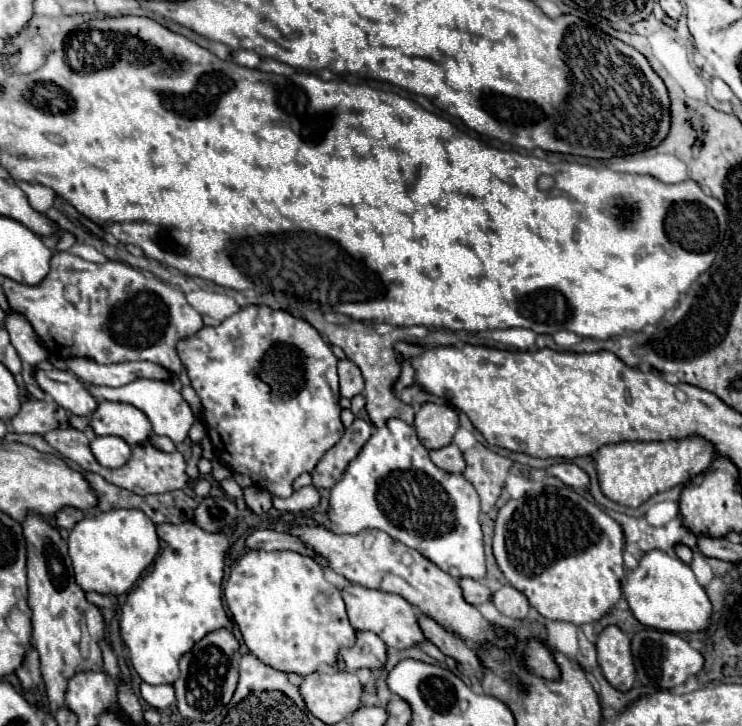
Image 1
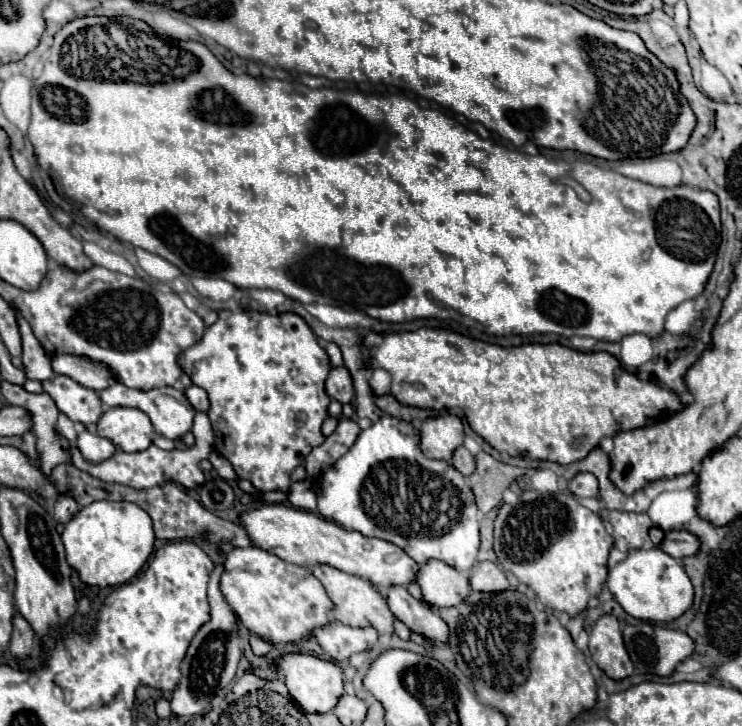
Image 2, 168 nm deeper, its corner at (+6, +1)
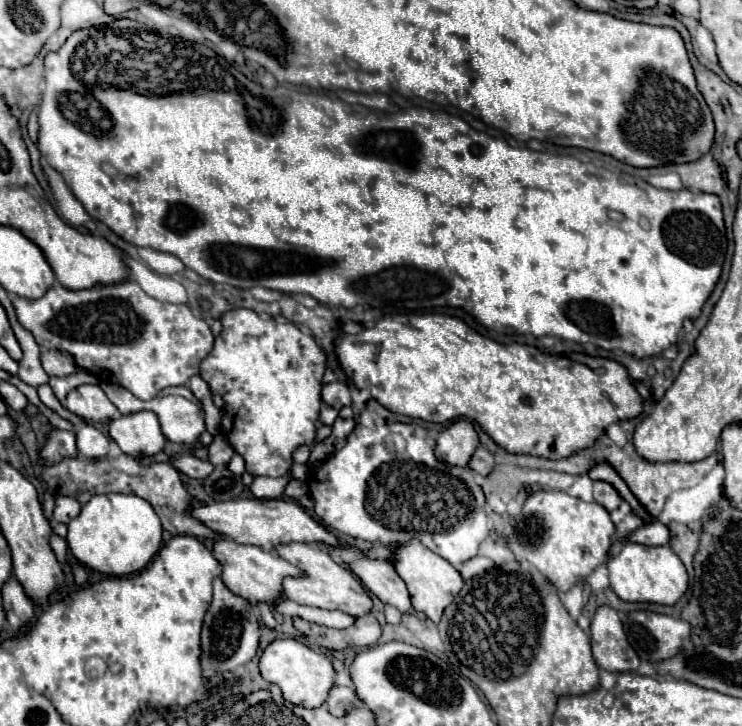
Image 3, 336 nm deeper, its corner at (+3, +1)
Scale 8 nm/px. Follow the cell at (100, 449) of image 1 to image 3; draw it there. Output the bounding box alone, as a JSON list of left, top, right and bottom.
[75,424,109,460]

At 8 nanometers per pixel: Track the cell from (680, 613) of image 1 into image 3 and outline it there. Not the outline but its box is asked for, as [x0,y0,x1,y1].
[607,542,687,604]

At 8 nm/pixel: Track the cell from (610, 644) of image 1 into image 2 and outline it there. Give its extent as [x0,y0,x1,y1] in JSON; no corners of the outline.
[590,616,634,680]

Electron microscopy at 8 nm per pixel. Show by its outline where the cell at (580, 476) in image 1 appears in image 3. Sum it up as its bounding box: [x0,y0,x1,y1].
[593,482,623,512]

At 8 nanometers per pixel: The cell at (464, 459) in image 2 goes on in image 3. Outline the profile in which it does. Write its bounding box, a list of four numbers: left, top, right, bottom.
[469,448,495,476]

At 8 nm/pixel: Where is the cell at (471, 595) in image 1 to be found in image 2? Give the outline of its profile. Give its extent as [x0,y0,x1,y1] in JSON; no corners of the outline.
[416,560,470,608]

